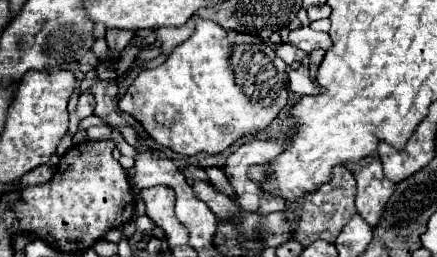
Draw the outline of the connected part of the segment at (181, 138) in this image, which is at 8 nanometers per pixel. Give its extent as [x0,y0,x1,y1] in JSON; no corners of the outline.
[118,20,286,156]

